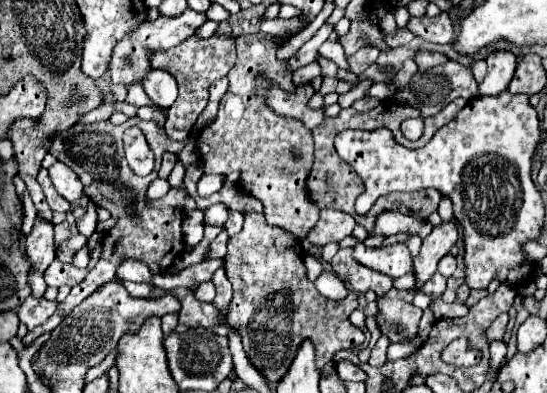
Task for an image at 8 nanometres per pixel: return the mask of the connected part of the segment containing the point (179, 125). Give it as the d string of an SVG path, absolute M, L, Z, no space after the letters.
M190 36L184 42L180 42L174 48L168 50L156 50L150 54L150 66L152 68L164 68L168 70L176 82L178 82L178 98L176 102L170 106L168 110L168 118L166 118L166 134L170 140L182 142L190 136L190 128L196 122L196 118L202 114L202 110L208 104L208 86L216 80L216 78L224 78L230 68L236 62L236 46L234 46L234 36L212 36L212 38L198 38L198 36Z

